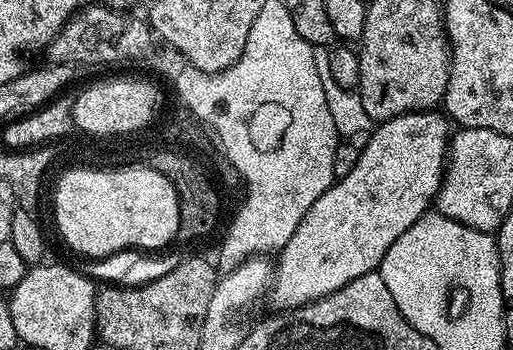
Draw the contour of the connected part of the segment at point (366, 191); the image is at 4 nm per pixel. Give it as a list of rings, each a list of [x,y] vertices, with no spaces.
[[[434,109],[386,119],[372,128],[361,147],[359,161],[355,161],[355,169],[351,169],[347,177],[337,179],[318,197],[315,205],[307,209],[303,221],[299,221],[299,229],[291,233],[287,245],[281,248],[273,282],[267,292],[267,299],[274,303],[274,308],[290,311],[293,307],[313,303],[343,289],[343,285],[355,281],[355,277],[363,277],[363,273],[380,268],[387,249],[391,249],[391,245],[395,245],[395,241],[399,241],[399,237],[434,206],[445,177],[451,138],[449,127],[450,120]]]

